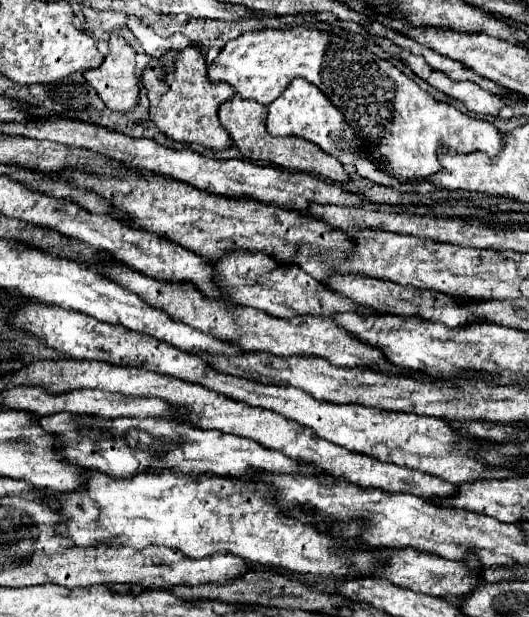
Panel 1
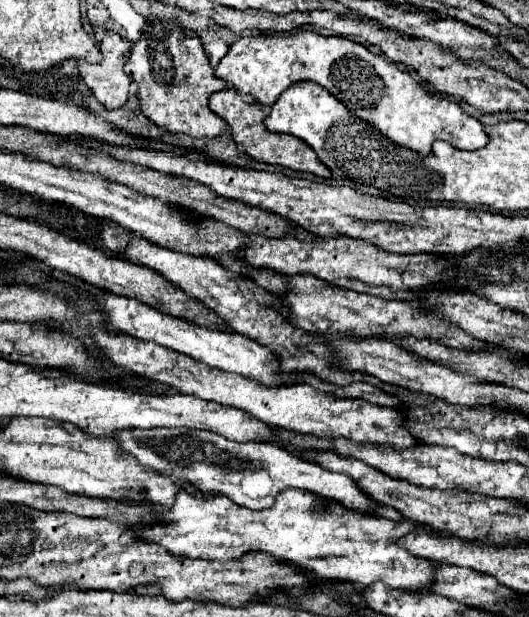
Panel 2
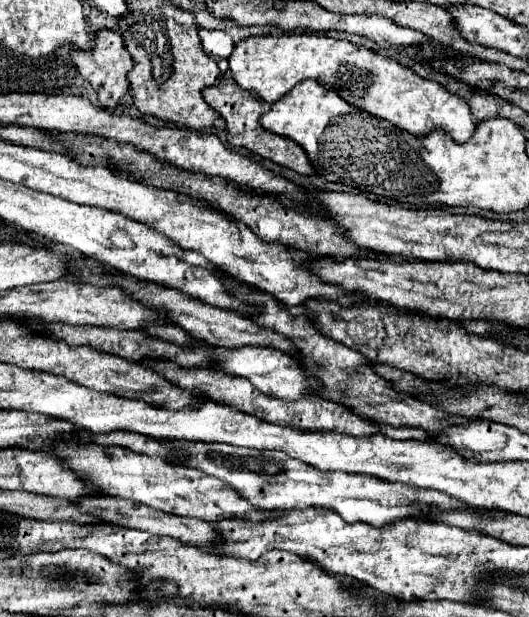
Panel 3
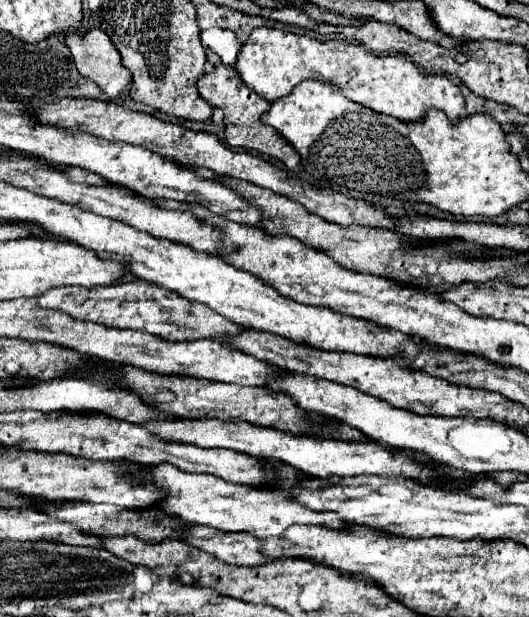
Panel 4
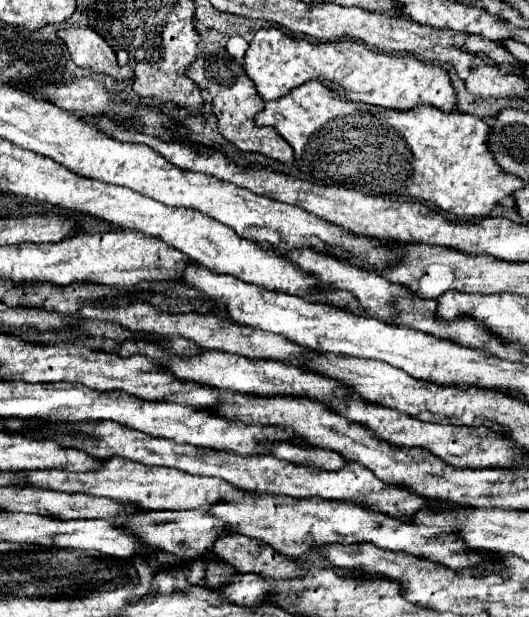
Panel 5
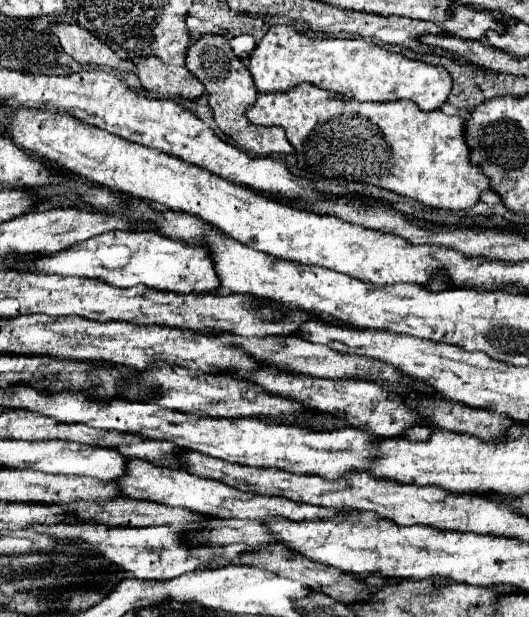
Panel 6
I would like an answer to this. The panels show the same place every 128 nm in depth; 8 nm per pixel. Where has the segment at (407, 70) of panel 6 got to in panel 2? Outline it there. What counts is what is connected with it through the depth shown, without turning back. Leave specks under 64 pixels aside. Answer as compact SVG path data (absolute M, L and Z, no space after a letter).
M302 30L296 34L284 34L284 36L250 36L250 38L244 36L230 46L228 54L220 60L214 72L218 78L234 86L240 94L252 94L260 104L266 104L266 106L272 106L278 100L278 96L294 82L312 80L324 86L330 94L334 94L350 112L354 112L362 120L368 120L372 126L380 128L384 136L420 154L428 154L436 138L446 140L460 150L478 150L488 142L484 126L474 116L468 116L460 108L458 102L450 100L448 96L438 96L436 100L436 94L428 90L424 84L416 82L406 70L402 70L400 66L388 62L386 58L378 54L372 54L362 44L340 38L340 36L322 36L310 30Z

